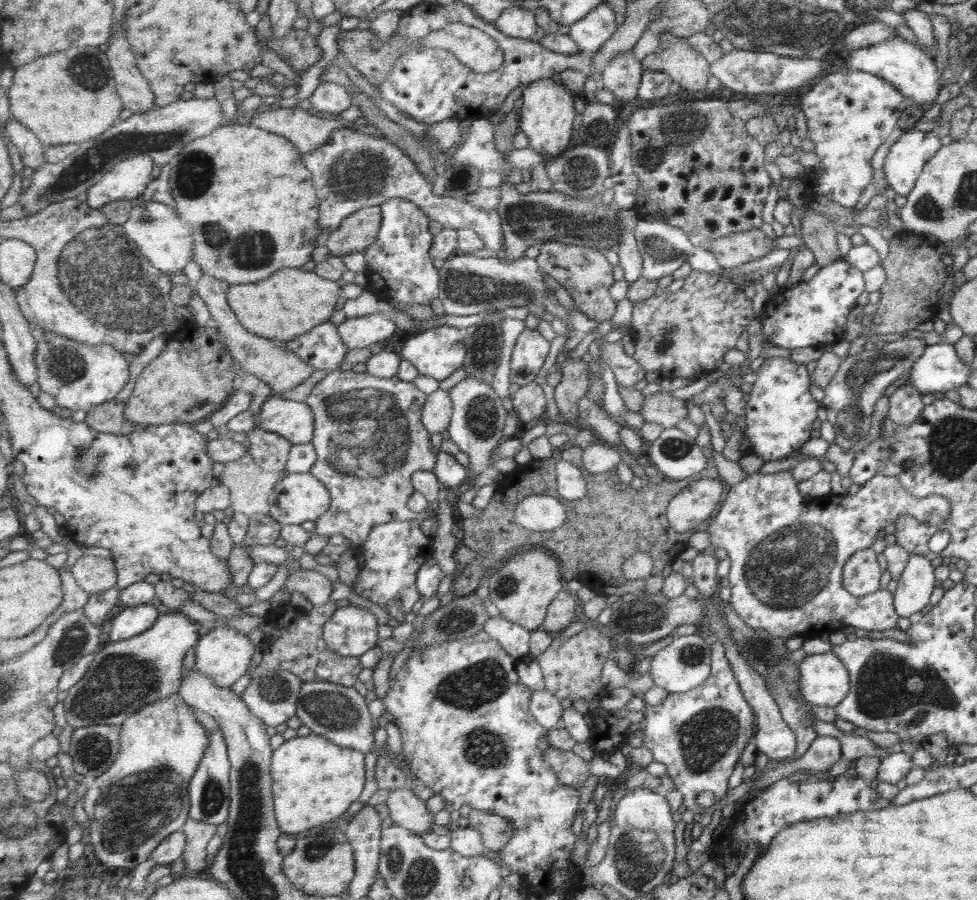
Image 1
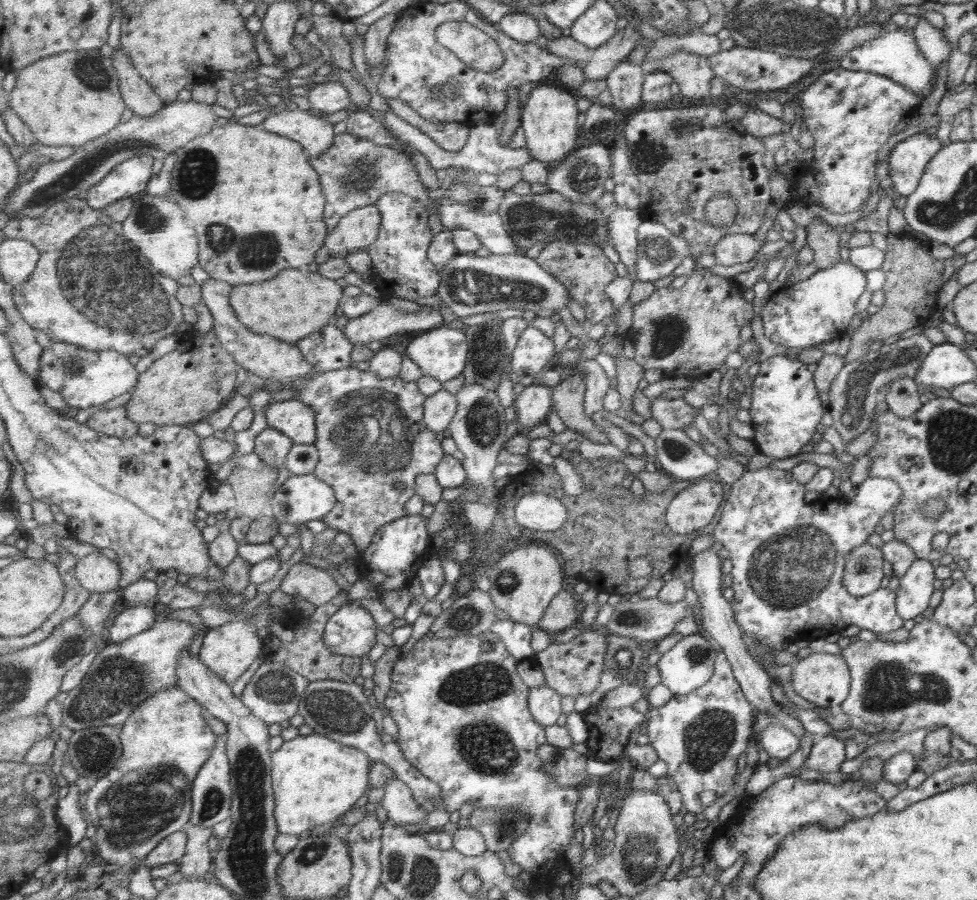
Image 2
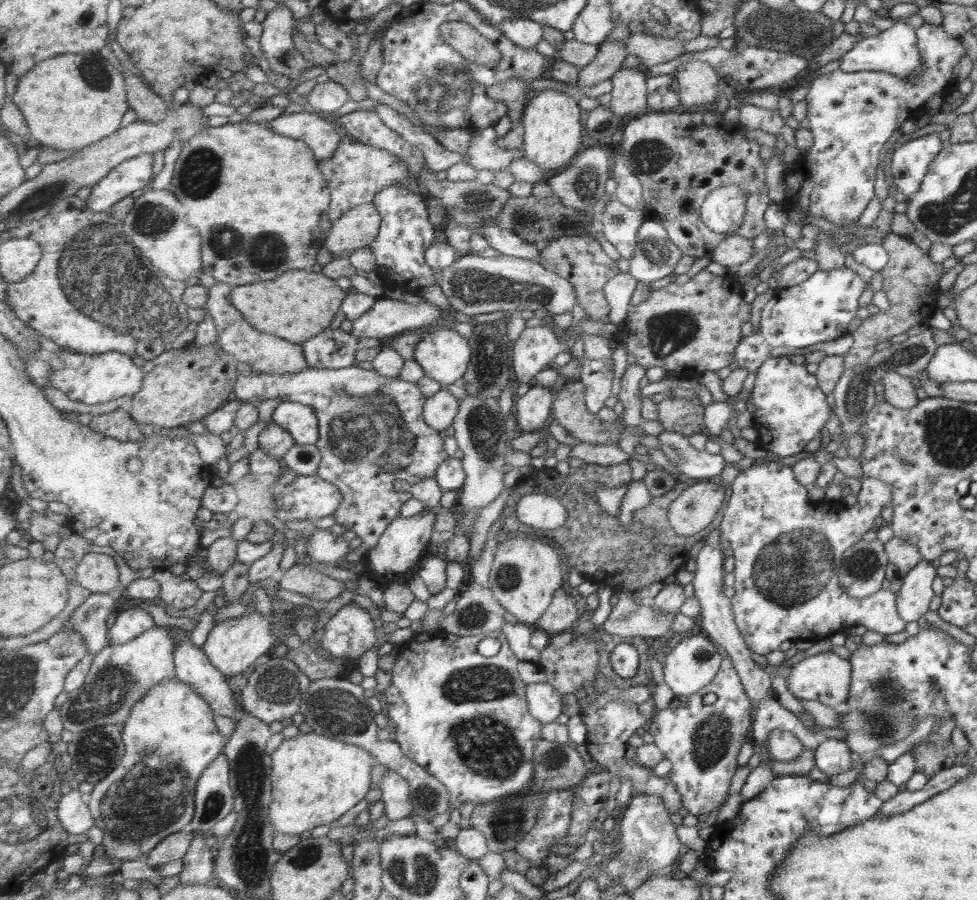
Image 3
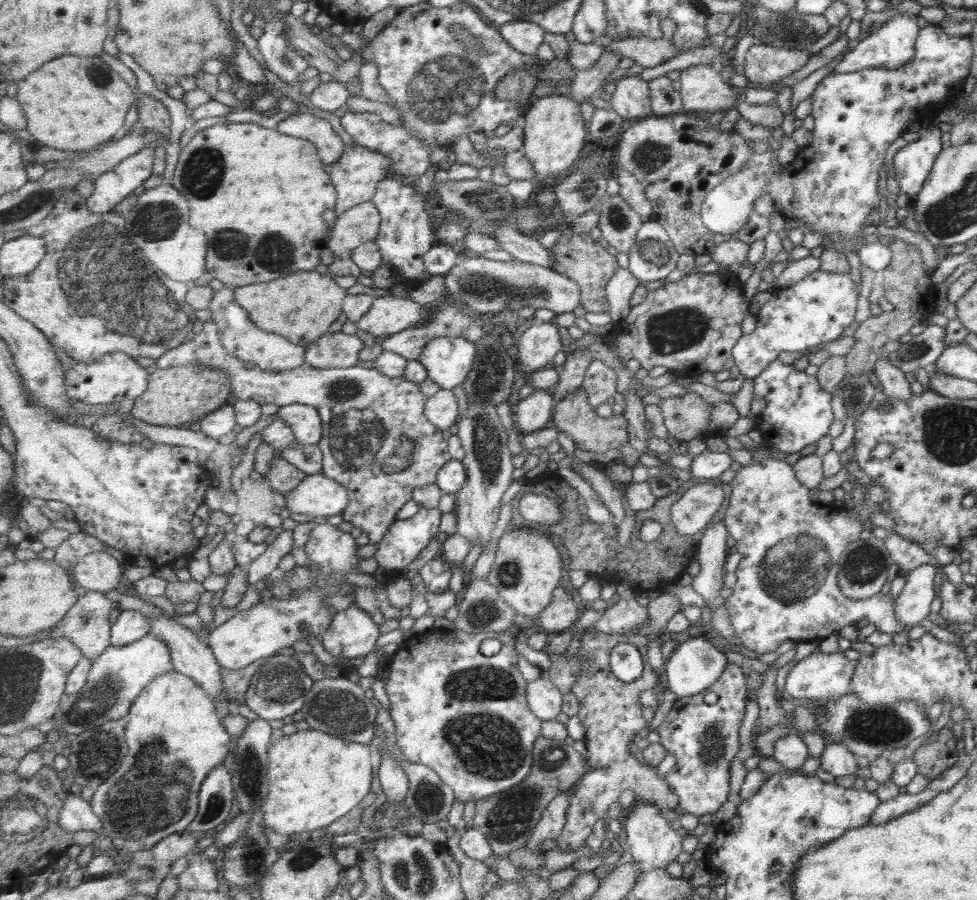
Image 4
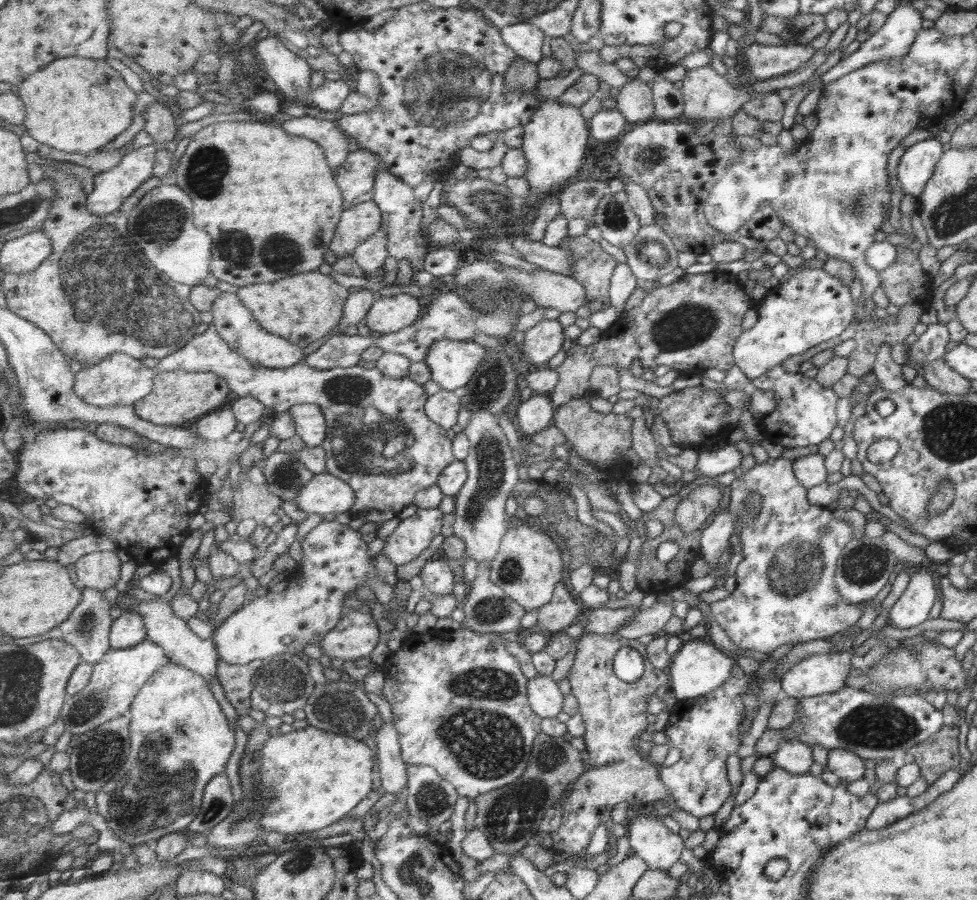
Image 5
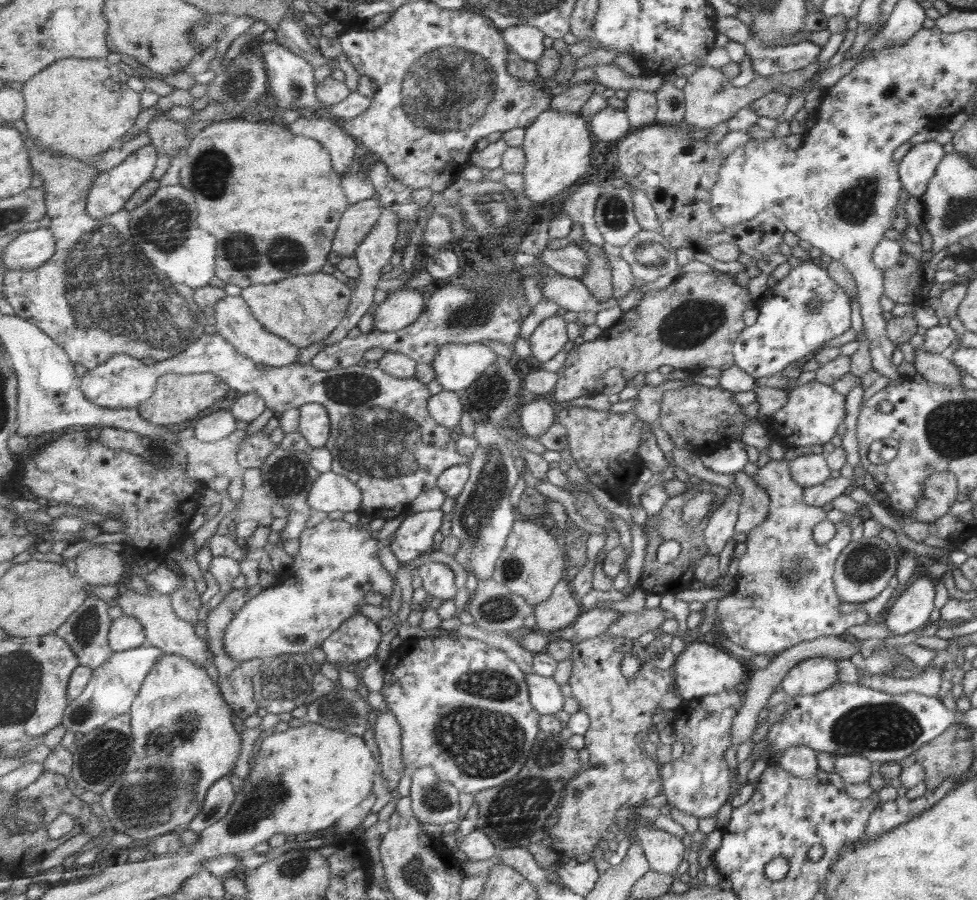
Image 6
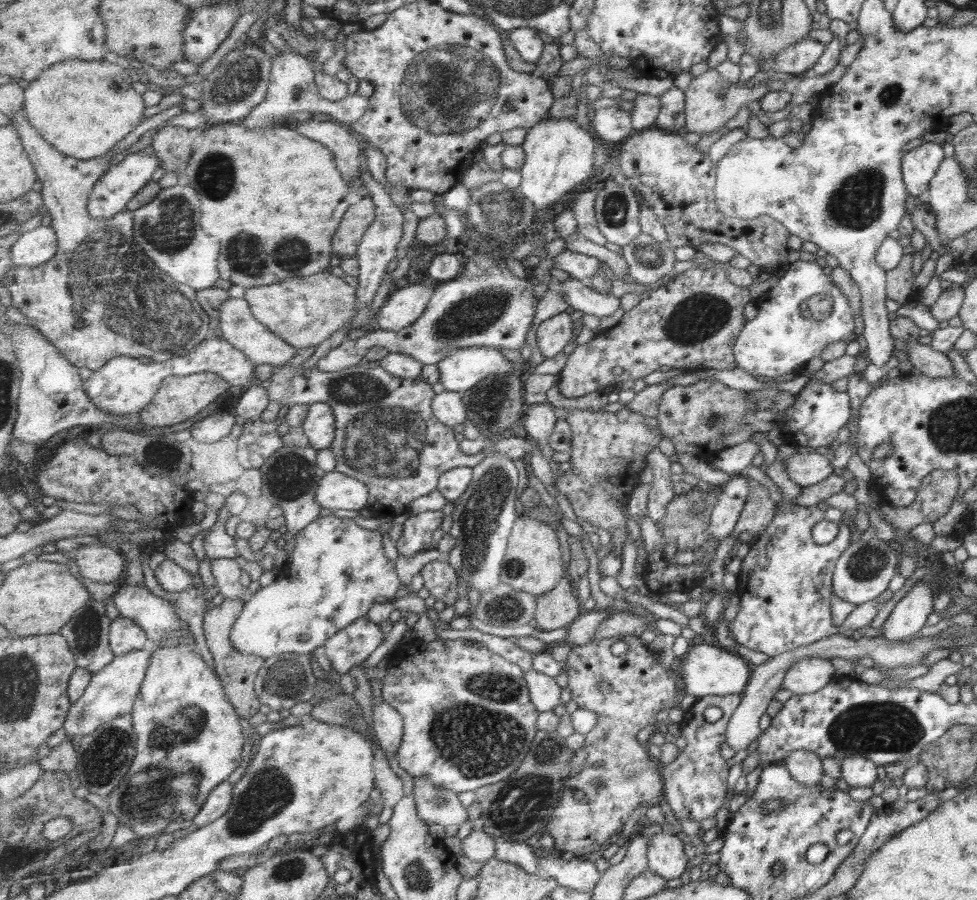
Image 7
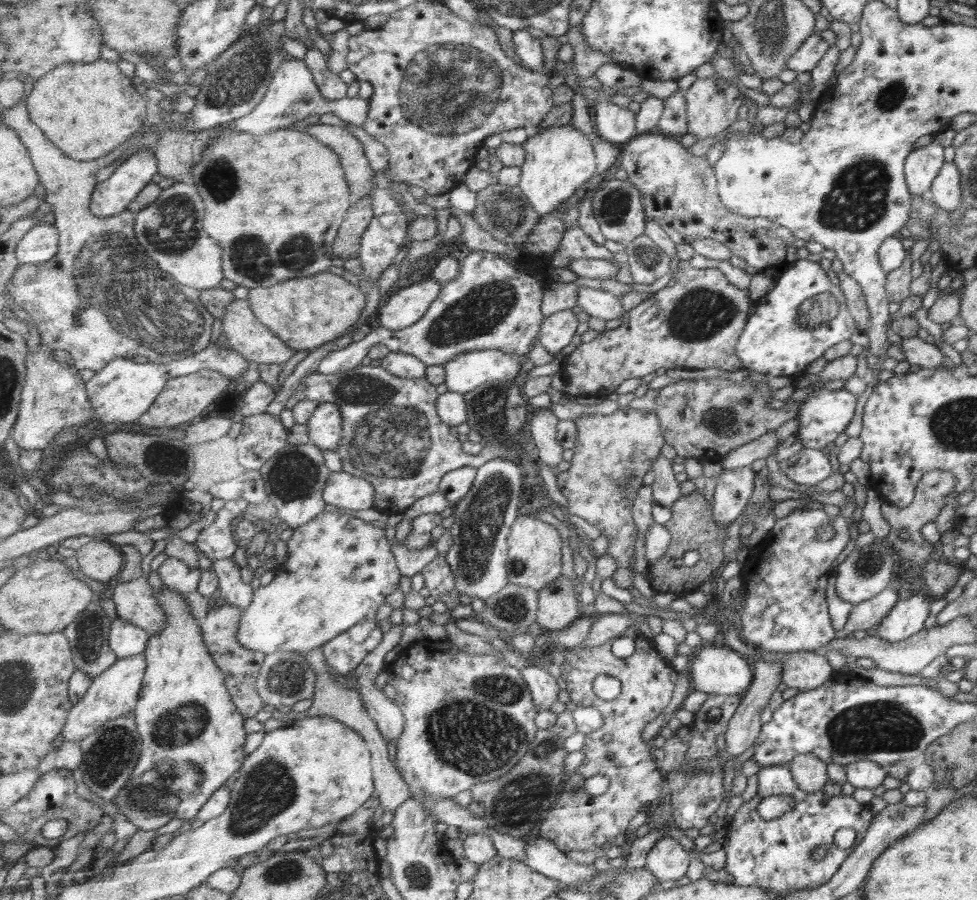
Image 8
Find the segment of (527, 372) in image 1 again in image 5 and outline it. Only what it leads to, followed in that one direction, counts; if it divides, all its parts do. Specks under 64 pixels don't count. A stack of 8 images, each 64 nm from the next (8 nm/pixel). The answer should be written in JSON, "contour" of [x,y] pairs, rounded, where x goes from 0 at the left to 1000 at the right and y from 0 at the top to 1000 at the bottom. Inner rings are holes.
{"contour":[[[569,354],[554,356],[537,370],[535,394],[542,401],[545,409],[555,409],[576,389],[576,382],[578,362]]]}

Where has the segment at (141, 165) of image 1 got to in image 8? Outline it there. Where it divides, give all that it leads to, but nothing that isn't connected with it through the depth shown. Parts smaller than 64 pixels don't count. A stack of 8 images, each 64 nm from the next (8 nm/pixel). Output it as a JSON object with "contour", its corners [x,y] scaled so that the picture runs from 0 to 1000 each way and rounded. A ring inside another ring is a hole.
{"contour":[[[155,166],[132,173],[110,200],[99,204],[92,233],[105,242],[127,237],[144,211],[156,204],[162,189],[162,177]]]}

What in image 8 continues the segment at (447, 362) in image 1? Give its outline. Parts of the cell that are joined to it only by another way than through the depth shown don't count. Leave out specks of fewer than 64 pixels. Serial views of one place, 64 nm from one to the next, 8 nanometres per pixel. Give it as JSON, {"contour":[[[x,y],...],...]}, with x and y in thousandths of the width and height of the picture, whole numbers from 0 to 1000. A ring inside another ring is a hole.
{"contour":[[[486,389],[455,406],[458,433],[478,439],[501,424],[533,423],[535,404],[514,389]]]}

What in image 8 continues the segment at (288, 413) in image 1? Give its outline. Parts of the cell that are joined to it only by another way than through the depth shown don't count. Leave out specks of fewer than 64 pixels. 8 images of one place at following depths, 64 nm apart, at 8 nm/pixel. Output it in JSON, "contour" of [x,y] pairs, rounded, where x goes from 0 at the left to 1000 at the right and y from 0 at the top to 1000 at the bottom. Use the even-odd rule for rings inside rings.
{"contour":[[[329,448],[314,469],[316,489],[330,500],[345,501],[352,487],[352,460],[343,448]]]}

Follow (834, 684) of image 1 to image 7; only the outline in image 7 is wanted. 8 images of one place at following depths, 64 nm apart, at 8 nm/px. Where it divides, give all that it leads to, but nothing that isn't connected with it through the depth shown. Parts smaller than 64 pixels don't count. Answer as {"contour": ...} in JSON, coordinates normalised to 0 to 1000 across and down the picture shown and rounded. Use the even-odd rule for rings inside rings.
{"contour":[[[832,729],[818,731],[805,744],[798,762],[811,772],[831,771],[842,764],[853,750],[849,733]]]}

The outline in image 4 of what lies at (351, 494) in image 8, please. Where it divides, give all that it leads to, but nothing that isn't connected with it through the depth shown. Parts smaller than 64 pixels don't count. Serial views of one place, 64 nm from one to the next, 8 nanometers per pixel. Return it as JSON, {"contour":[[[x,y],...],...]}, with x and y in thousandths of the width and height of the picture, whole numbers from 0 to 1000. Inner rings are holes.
{"contour":[[[333,526],[315,528],[292,551],[292,564],[286,568],[288,576],[298,576],[298,570],[322,573],[349,572],[357,562],[357,543]]]}

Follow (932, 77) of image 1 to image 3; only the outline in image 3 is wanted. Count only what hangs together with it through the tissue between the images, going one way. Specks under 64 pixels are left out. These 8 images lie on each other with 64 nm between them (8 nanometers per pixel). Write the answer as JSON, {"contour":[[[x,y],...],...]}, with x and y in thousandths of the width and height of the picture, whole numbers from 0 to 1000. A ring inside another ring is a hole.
{"contour":[[[916,23],[913,29],[897,39],[881,42],[859,66],[858,77],[863,80],[907,80],[918,87],[937,86],[941,81],[941,60],[938,52],[938,38],[936,32],[923,23]]]}

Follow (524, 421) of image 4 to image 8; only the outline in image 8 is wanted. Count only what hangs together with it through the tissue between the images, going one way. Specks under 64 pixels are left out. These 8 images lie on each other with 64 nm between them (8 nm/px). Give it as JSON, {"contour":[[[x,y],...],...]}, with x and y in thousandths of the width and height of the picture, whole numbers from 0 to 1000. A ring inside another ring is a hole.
{"contour":[[[561,453],[545,454],[542,480],[551,497],[551,509],[568,522],[576,513],[576,494],[570,489],[572,464]]]}

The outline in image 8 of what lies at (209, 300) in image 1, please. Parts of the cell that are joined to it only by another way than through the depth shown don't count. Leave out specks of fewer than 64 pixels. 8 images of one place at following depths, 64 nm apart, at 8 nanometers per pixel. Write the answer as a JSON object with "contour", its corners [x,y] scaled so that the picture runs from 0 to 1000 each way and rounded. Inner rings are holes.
{"contour":[[[253,332],[241,333],[232,340],[232,349],[227,357],[226,363],[230,376],[233,377],[234,384],[247,391],[259,406],[263,403],[279,404],[287,407],[302,396],[303,389],[286,376],[270,358],[266,357],[261,346],[258,343],[258,337]]]}

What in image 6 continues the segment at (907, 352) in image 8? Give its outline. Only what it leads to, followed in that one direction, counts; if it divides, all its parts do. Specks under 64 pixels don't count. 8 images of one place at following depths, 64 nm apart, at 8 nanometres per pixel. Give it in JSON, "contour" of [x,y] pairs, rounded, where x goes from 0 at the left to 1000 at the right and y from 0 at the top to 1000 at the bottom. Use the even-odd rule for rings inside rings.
{"contour":[[[937,386],[934,388],[936,410],[947,422],[971,430],[980,430],[984,428],[984,418],[981,417],[981,411],[977,406],[969,398],[959,392],[947,390],[945,386]]]}

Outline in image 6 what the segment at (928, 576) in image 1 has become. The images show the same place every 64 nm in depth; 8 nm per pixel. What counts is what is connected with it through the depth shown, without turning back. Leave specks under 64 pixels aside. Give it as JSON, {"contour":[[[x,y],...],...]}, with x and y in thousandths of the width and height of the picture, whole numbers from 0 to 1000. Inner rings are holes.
{"contour":[[[950,638],[939,640],[928,653],[919,662],[906,683],[904,692],[910,700],[910,707],[924,707],[939,701],[950,691],[951,682],[955,678],[956,649],[950,643]]]}

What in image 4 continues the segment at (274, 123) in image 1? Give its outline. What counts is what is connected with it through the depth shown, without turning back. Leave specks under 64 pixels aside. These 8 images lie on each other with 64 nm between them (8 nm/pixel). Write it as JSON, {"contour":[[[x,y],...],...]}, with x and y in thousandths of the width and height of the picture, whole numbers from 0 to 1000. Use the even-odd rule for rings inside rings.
{"contour":[[[318,124],[296,128],[284,138],[284,143],[290,149],[322,159],[335,184],[349,179],[354,167],[351,153],[341,144],[339,136],[320,129]]]}

